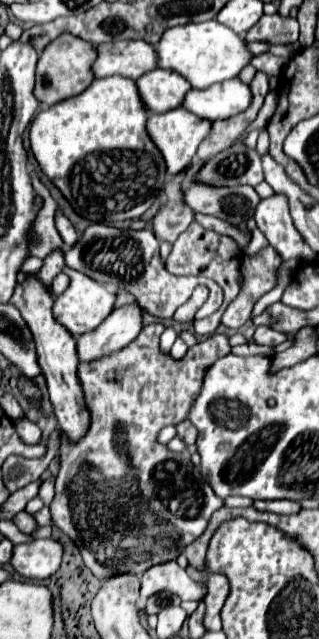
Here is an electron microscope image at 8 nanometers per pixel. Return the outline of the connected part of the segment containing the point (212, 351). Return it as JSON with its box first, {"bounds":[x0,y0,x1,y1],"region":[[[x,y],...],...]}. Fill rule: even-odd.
{"bounds":[50,324,232,580],"region":[[[146,324],[146,340],[134,340],[124,350],[100,358],[98,362],[78,364],[78,376],[92,422],[88,434],[80,442],[62,446],[62,466],[50,512],[54,524],[76,542],[84,564],[100,580],[122,572],[140,576],[150,566],[176,558],[186,544],[206,530],[212,512],[222,506],[222,500],[212,492],[204,478],[200,486],[200,472],[190,458],[186,454],[170,452],[156,436],[164,426],[180,424],[188,418],[192,402],[202,390],[202,376],[208,372],[208,366],[226,356],[232,346],[226,334],[216,332],[190,348],[184,358],[174,360],[160,350],[160,334],[162,324]],[[102,476],[106,480],[118,480],[116,486],[102,486]]]}

